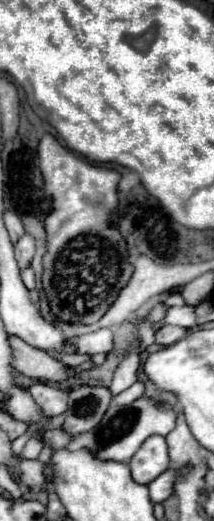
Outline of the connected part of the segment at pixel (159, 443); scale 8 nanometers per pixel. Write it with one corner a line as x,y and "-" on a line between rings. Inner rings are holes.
152,435
142,443
142,447
134,453
128,467
132,471
132,479
140,485
152,483
162,471
166,471
170,465
166,441
160,435

